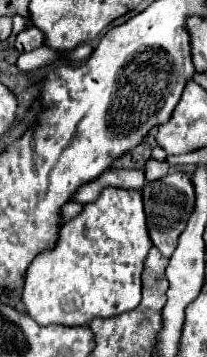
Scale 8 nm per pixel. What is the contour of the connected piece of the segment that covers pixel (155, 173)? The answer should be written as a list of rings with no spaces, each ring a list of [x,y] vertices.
[[[149,160],[147,166],[145,166],[145,180],[147,182],[153,182],[153,180],[159,180],[163,178],[165,174],[169,172],[169,164],[167,162],[157,162],[157,160]]]

